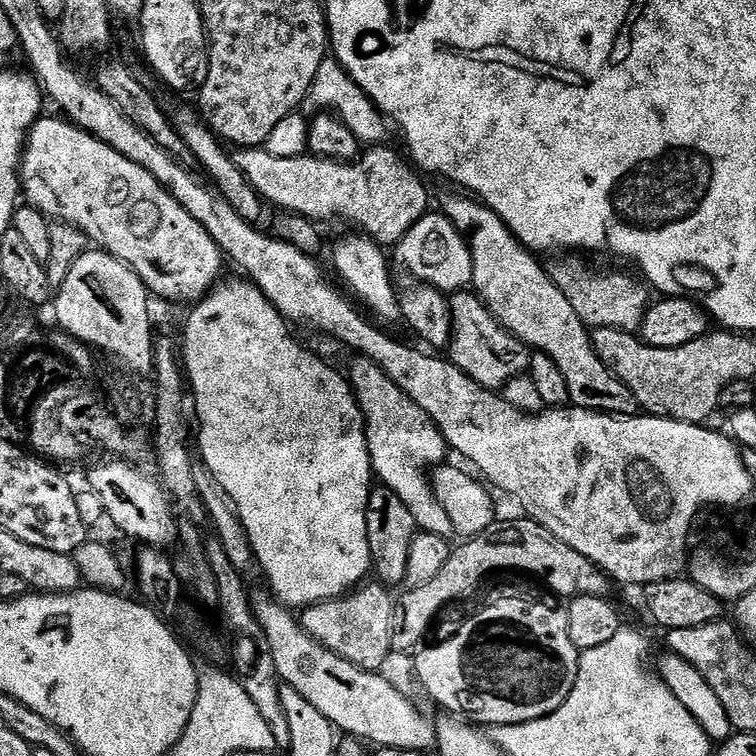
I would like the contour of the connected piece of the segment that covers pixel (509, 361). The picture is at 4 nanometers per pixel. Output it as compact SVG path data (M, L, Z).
M475 291L451 293L448 305L452 311L452 343L446 349L447 355L478 386L502 390L514 377L523 376L531 369L532 349L500 325Z

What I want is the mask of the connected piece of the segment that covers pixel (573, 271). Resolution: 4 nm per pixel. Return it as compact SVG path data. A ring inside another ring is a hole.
M568 258L565 264L560 264L554 268L554 279L559 288L566 294L566 298L570 298L570 306L574 306L574 310L578 313L578 318L582 318L582 322L587 324L589 329L593 328L622 328L625 330L639 329L642 318L646 314L650 303L650 288L643 279L637 278L635 275L627 276L624 272L591 272L584 264L579 264L579 259Z

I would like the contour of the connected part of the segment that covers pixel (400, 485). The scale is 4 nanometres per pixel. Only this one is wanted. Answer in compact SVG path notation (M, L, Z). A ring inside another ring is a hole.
M356 358L352 364L352 372L350 371L350 383L352 391L356 394L356 400L360 404L360 413L364 415L364 433L368 439L375 479L383 487L394 490L398 498L402 498L406 510L414 514L414 522L419 531L438 534L445 538L451 537L452 523L446 514L446 506L442 506L442 502L436 497L430 479L430 470L443 465L444 455L449 455L450 452L440 427L430 418L430 414L426 414L426 410L422 410L422 406L418 406L418 402L414 402L407 396L372 360Z

